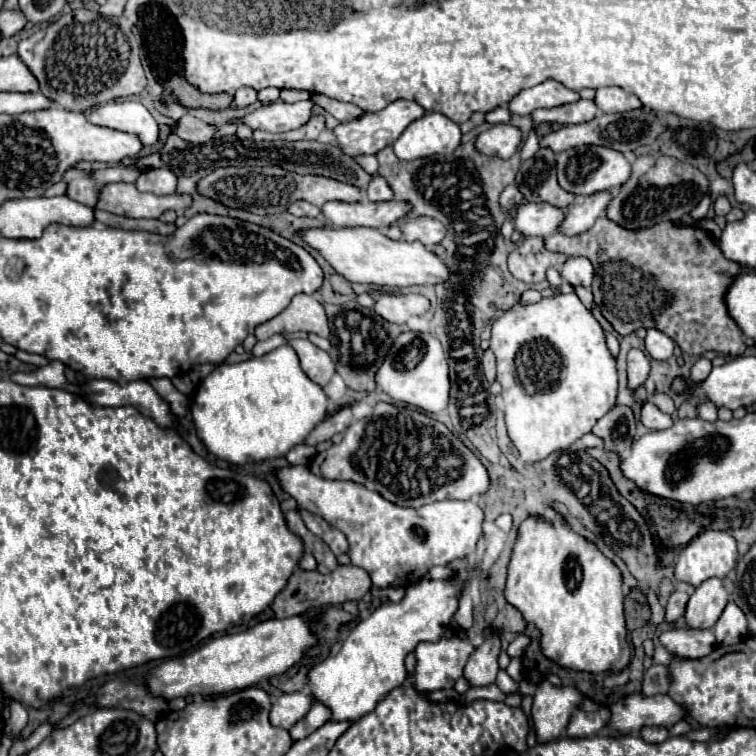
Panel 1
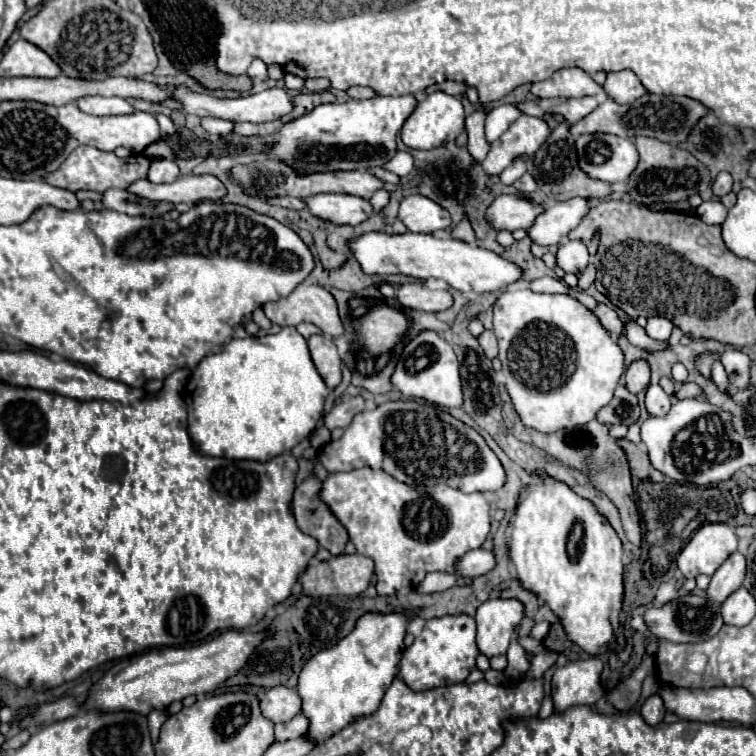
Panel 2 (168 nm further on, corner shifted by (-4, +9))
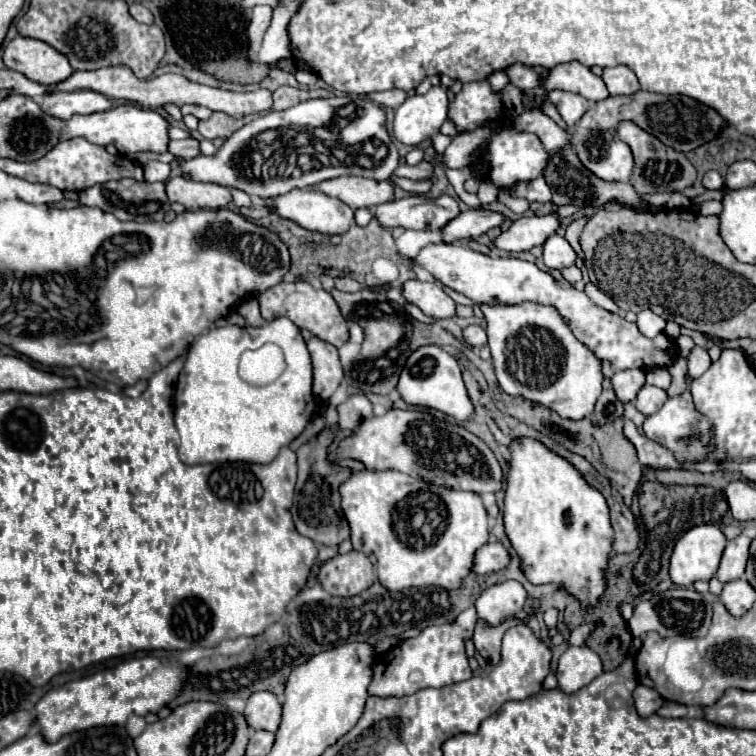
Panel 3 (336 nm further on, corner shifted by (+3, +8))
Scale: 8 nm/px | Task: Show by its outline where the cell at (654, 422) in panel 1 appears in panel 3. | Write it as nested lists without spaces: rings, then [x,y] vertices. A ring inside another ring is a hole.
[[[645,384],[639,394],[637,394],[637,400],[635,400],[635,406],[639,412],[643,412],[645,416],[649,414],[655,414],[657,410],[661,410],[661,406],[665,404],[667,400],[667,392],[657,388],[657,386],[651,386],[651,384]]]

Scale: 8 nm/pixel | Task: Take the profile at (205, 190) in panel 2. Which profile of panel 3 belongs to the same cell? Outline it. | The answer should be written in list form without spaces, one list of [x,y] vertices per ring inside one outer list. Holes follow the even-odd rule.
[[[185,176],[167,182],[167,196],[171,202],[181,202],[185,210],[219,210],[233,200],[229,188],[211,182],[195,182]]]

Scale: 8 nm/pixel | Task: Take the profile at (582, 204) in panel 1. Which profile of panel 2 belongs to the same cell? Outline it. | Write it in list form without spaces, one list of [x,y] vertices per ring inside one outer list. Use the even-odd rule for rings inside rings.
[[[584,197],[554,203],[542,215],[538,215],[528,235],[538,245],[558,245],[574,227],[580,225],[588,211],[590,207]]]

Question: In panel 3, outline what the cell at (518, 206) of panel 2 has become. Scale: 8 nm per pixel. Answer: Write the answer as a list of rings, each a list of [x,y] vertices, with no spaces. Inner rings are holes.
[[[487,208],[465,210],[441,228],[441,236],[443,236],[443,242],[447,242],[447,244],[457,242],[461,238],[473,238],[475,240],[481,234],[485,234],[489,228],[501,226],[503,220],[505,220],[505,216],[501,216],[499,212],[491,212]]]

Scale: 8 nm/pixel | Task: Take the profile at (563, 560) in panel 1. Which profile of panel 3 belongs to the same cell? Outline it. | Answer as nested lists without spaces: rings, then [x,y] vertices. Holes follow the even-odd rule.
[[[515,438],[509,444],[511,462],[507,474],[507,490],[505,490],[505,532],[521,556],[523,572],[533,584],[549,584],[557,582],[569,590],[575,598],[581,600],[583,606],[595,606],[605,590],[603,574],[607,570],[613,528],[609,522],[609,506],[603,494],[589,486],[583,474],[569,464],[559,454],[551,452],[543,442],[533,438]]]

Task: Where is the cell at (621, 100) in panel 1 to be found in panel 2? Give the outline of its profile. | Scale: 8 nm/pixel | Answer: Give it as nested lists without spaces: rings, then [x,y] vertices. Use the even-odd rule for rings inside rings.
[[[632,71],[608,73],[606,83],[604,83],[604,91],[616,103],[636,101],[636,99],[640,99],[646,93],[646,89],[642,87],[642,83],[638,81],[638,77]]]

